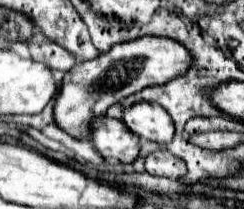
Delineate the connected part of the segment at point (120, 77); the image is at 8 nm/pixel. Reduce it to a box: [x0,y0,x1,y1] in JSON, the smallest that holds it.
[55,36,191,140]

